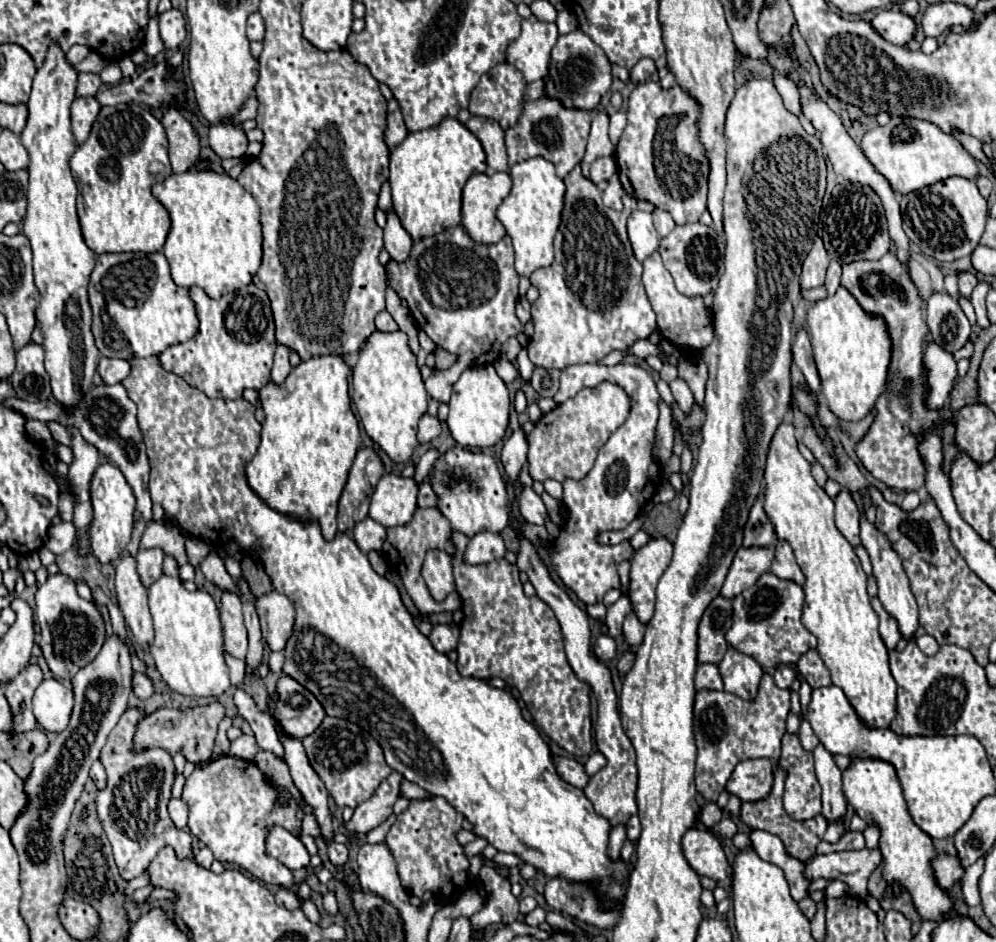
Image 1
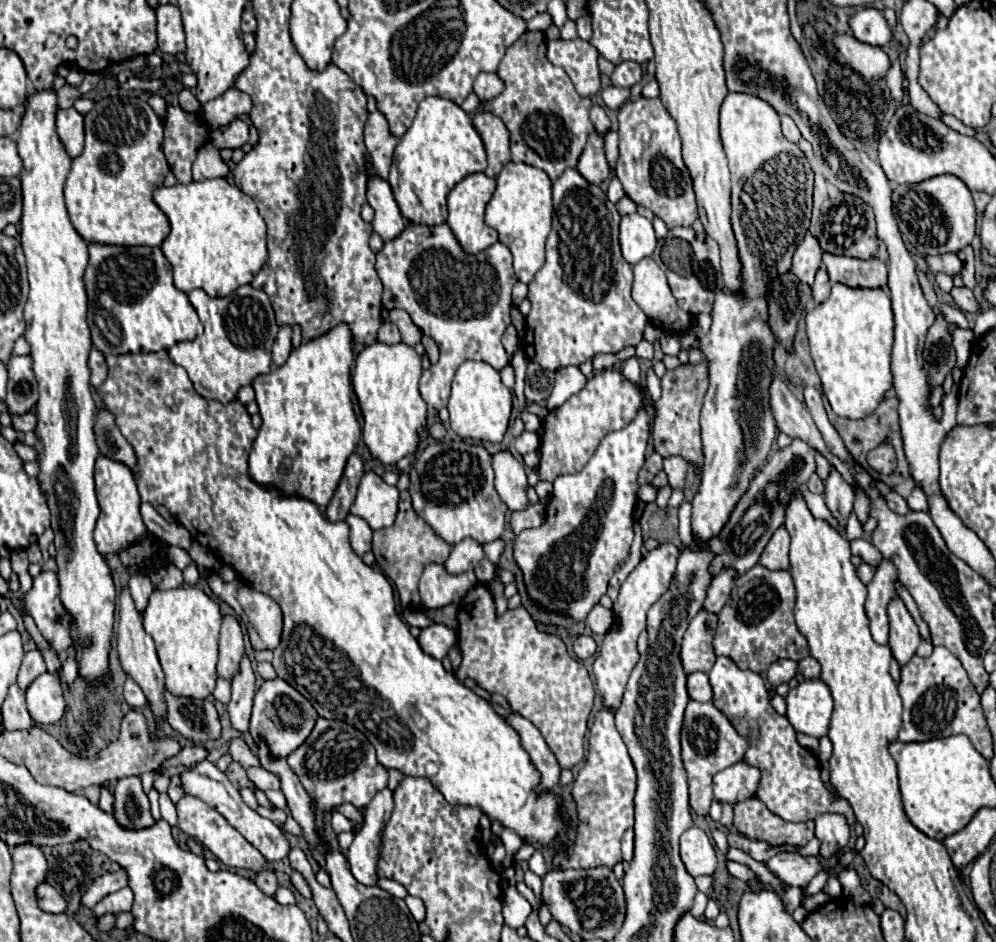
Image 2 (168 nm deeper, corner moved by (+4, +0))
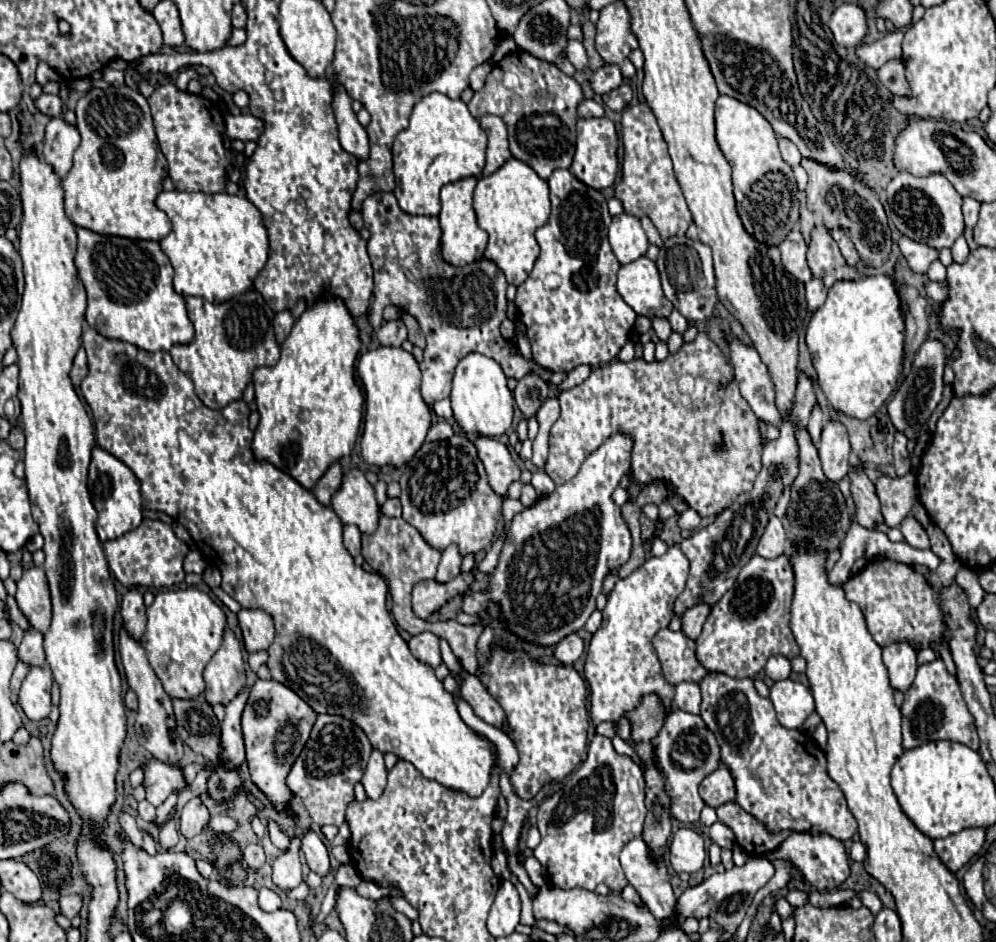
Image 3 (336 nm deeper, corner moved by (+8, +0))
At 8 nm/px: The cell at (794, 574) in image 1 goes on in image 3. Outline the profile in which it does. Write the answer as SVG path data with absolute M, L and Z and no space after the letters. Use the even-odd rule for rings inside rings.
M771 516L769 526L765 528L765 534L761 536L761 542L757 546L757 554L763 558L777 558L785 554L785 548L789 544L787 532L777 516Z

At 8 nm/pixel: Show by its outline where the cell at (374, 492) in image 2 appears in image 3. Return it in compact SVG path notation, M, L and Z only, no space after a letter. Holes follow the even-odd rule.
M357 468L345 472L343 486L333 496L331 508L343 524L357 524L363 534L371 534L379 526L381 506L375 498L375 488Z

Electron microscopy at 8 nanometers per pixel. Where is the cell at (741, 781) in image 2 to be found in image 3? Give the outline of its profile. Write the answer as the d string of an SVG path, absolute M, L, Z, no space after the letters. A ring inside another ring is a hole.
M719 766L699 786L699 794L711 808L719 808L725 802L735 800L735 778L727 766Z

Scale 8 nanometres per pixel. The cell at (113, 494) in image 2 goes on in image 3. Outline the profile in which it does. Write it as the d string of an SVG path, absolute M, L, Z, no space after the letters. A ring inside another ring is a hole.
M101 446L93 448L91 466L89 466L89 492L91 492L93 506L99 512L97 534L99 534L101 542L119 538L125 532L129 532L141 524L143 508L141 508L139 480L121 460L117 460L113 454L103 450Z

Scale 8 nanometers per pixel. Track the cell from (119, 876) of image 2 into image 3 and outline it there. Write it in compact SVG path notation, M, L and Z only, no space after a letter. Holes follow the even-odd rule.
M69 894L69 896L59 898L59 904L61 904L61 914L65 914L67 918L73 918L83 908L83 896L81 894Z

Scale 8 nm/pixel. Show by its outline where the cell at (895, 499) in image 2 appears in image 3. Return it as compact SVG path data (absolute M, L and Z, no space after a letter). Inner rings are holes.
M909 514L909 516L905 516L905 518L901 520L899 530L901 530L901 534L905 536L905 542L907 542L907 544L911 544L913 548L921 548L921 550L929 548L927 532L923 530L923 526L921 526L921 524L911 516L911 514Z

